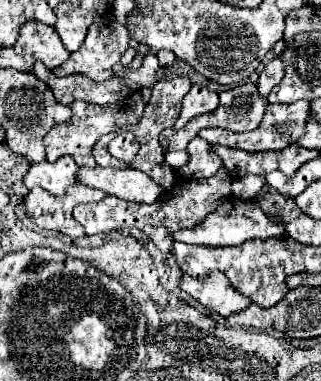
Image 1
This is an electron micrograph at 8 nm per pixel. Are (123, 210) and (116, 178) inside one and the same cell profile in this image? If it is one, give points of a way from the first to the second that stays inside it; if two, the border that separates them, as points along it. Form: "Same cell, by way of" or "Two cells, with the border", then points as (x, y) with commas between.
Two cells, with the border (108, 195), (119, 197), (124, 201), (131, 201), (141, 204), (152, 204), (156, 202), (156, 199), (159, 199), (163, 194), (165, 194), (166, 191)

